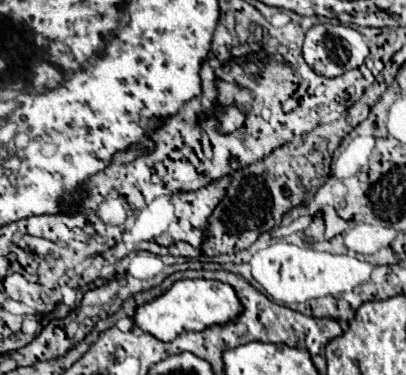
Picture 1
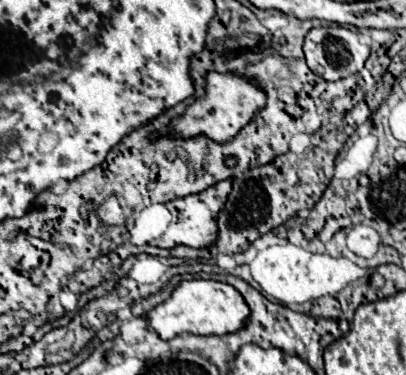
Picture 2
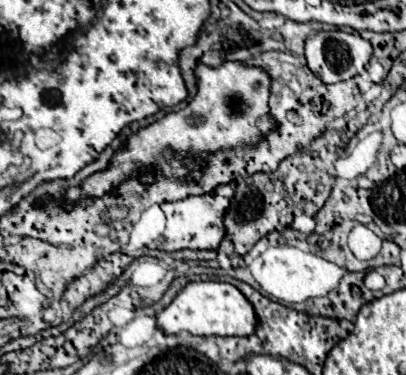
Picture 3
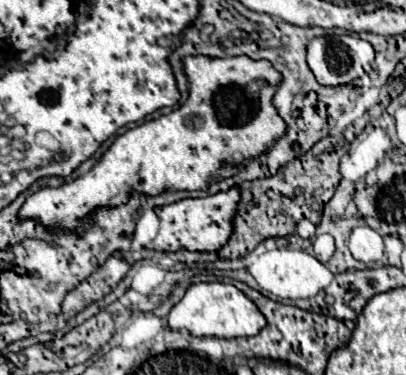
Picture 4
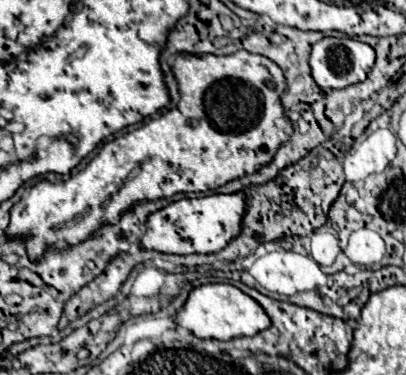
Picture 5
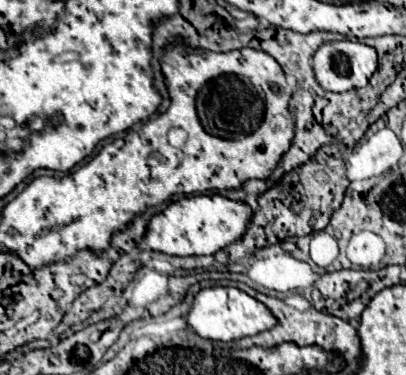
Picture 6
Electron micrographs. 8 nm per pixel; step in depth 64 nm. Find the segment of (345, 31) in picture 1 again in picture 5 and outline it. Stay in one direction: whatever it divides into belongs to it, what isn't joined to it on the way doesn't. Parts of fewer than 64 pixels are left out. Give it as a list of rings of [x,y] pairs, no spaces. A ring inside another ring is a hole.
[[[322,38],[312,46],[310,54],[310,68],[316,84],[320,88],[346,88],[358,82],[364,82],[370,68],[374,66],[374,48],[352,38]]]

